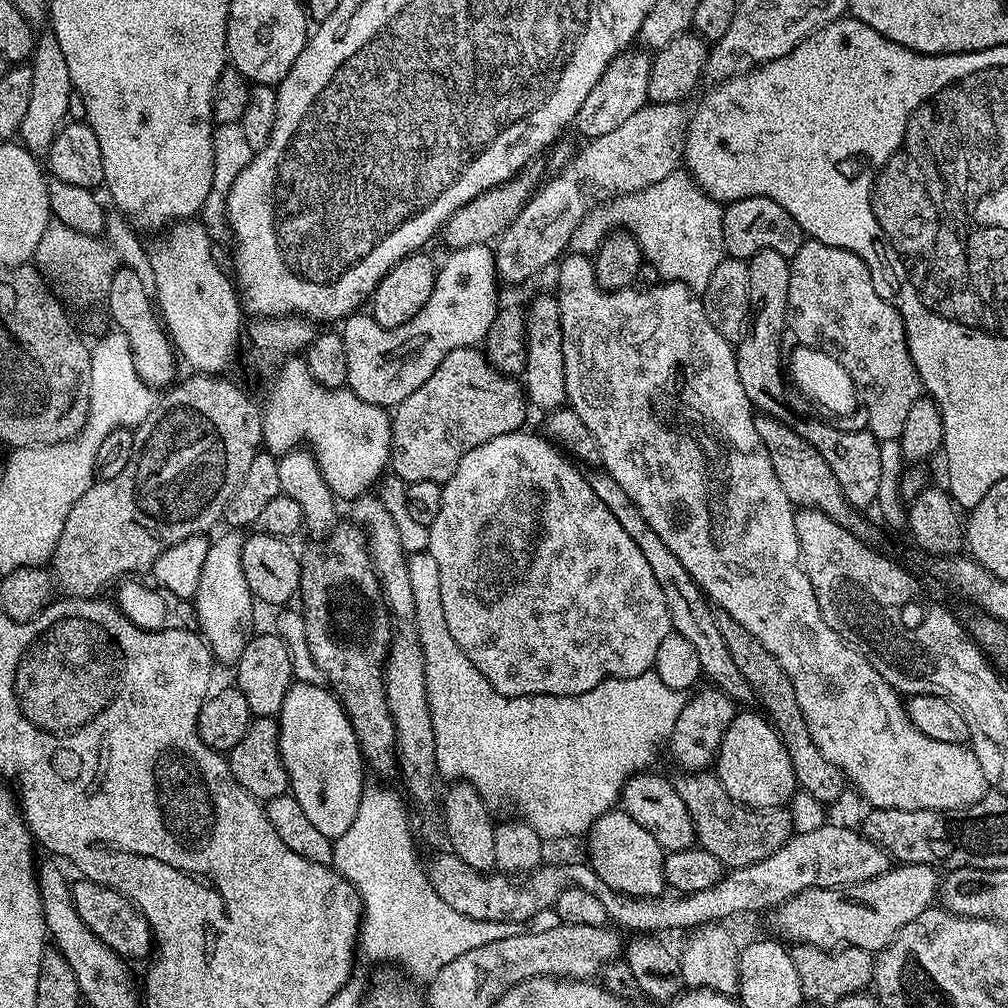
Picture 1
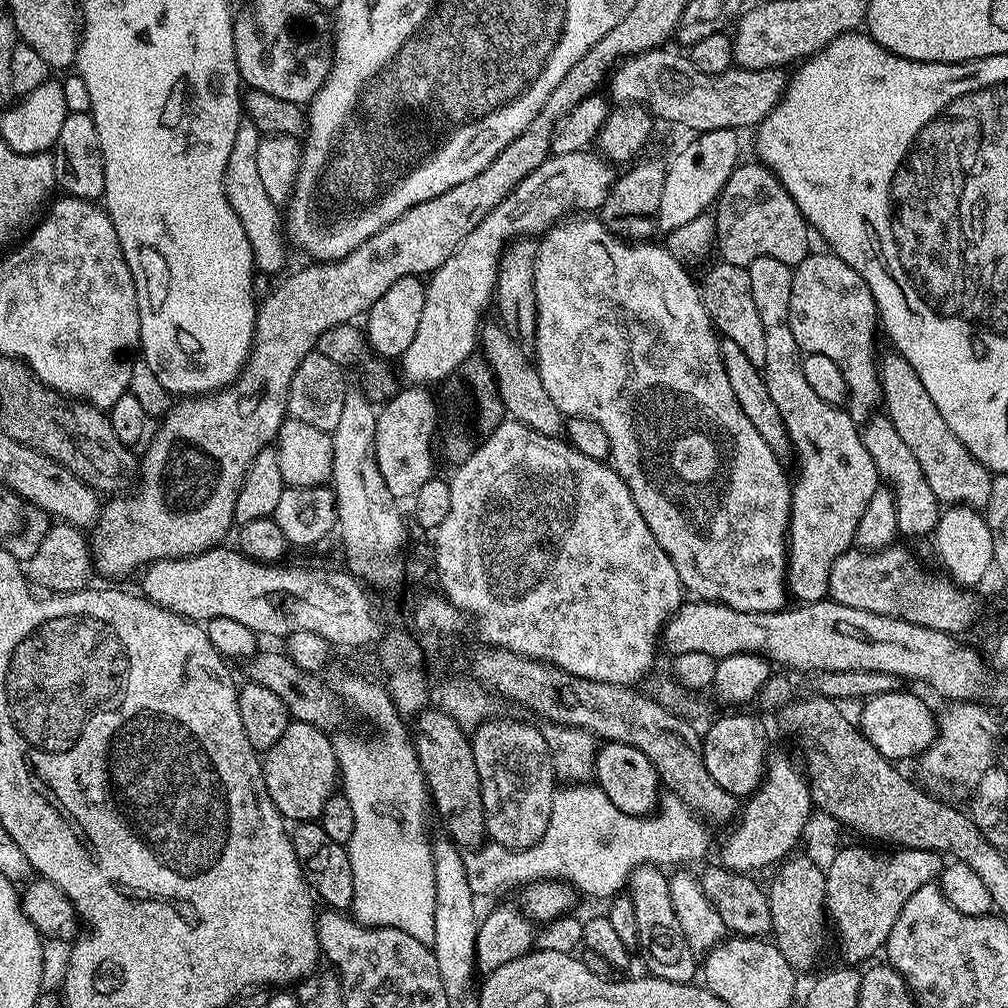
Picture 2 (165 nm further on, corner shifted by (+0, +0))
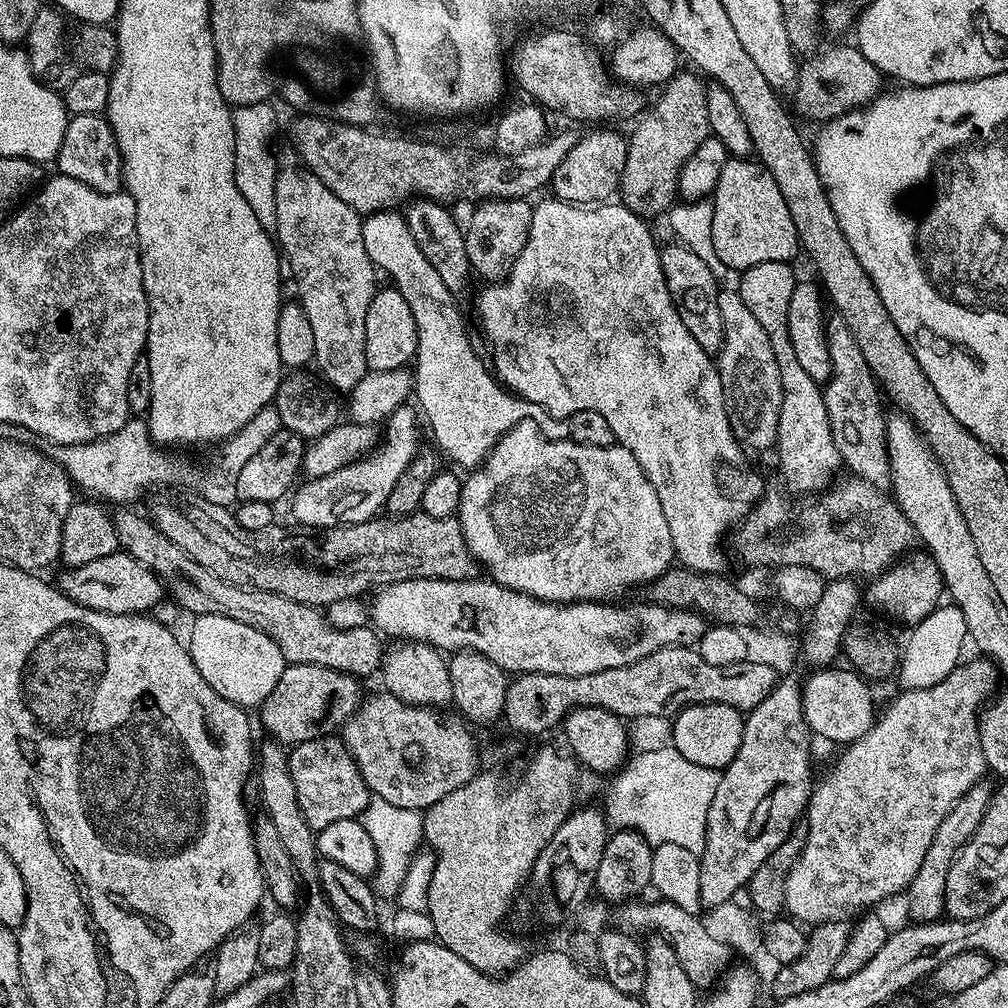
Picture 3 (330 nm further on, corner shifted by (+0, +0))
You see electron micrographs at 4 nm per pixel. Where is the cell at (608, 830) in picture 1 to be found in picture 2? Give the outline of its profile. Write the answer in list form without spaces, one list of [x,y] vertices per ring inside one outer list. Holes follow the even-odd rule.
[[[640,864],[627,875],[626,895],[634,902],[634,918],[638,926],[638,948],[644,951],[644,964],[649,973],[666,982],[693,983],[698,976],[698,960],[686,946],[682,926],[670,906],[668,876],[655,864]]]

